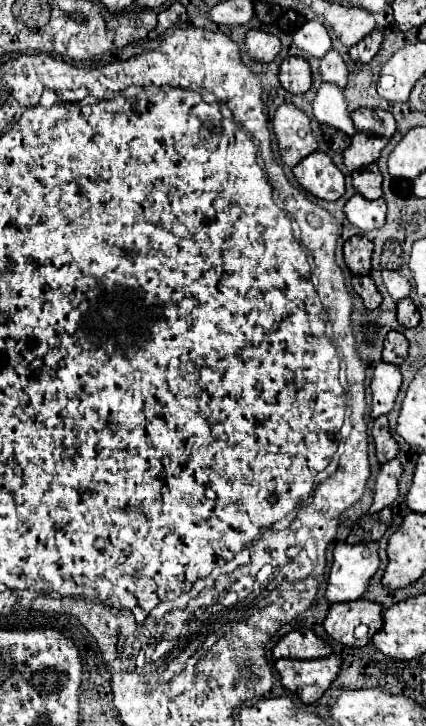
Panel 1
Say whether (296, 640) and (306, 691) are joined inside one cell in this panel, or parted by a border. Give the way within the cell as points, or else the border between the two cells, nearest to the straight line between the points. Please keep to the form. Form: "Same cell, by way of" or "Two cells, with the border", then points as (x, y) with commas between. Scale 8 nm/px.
Two cells, with the border (275, 661), (279, 659), (317, 660), (318, 658), (327, 658), (330, 654), (333, 653)

